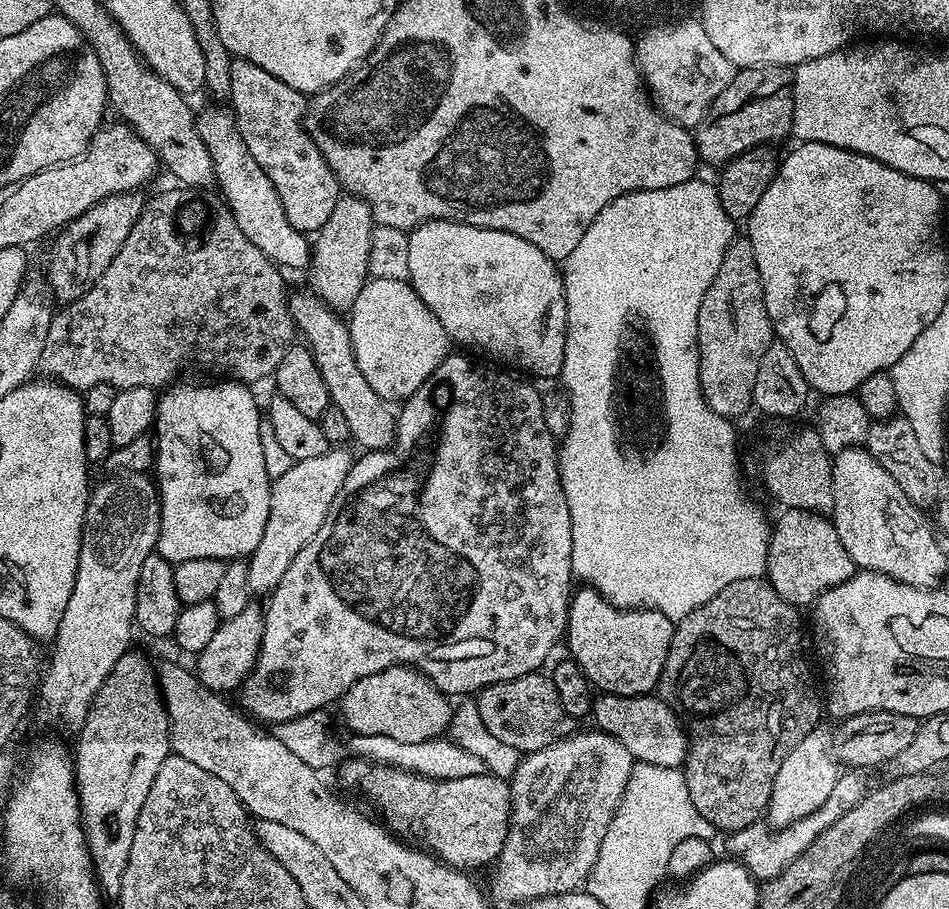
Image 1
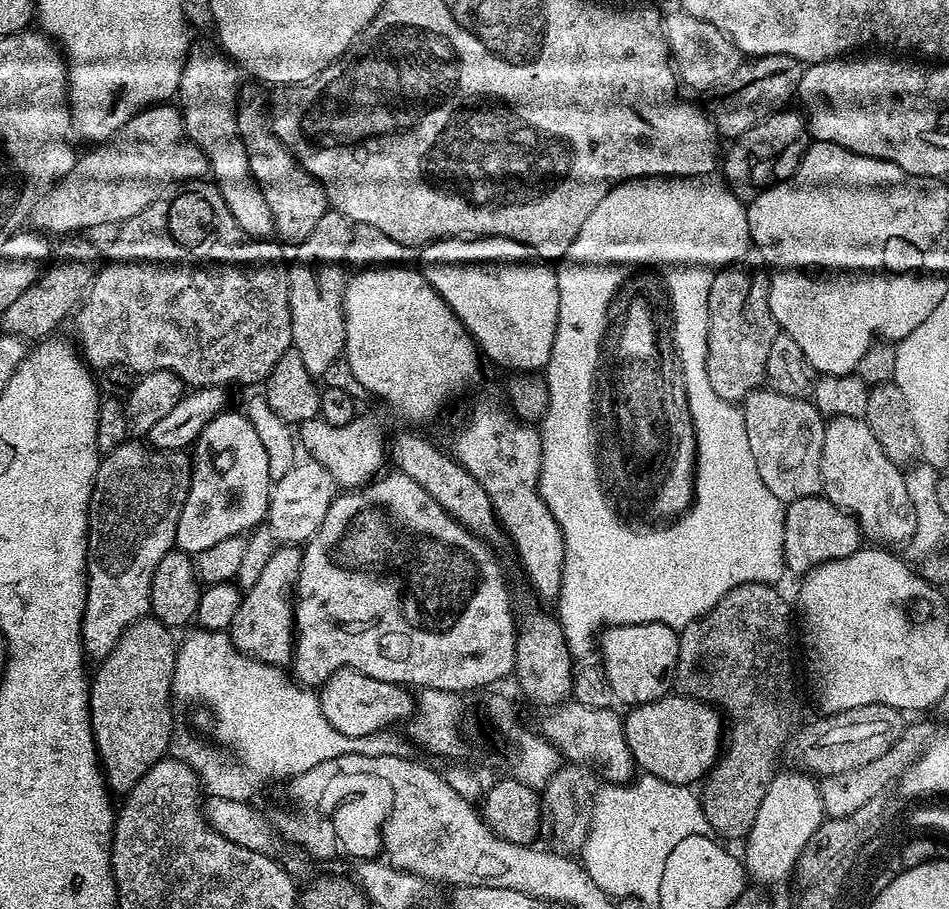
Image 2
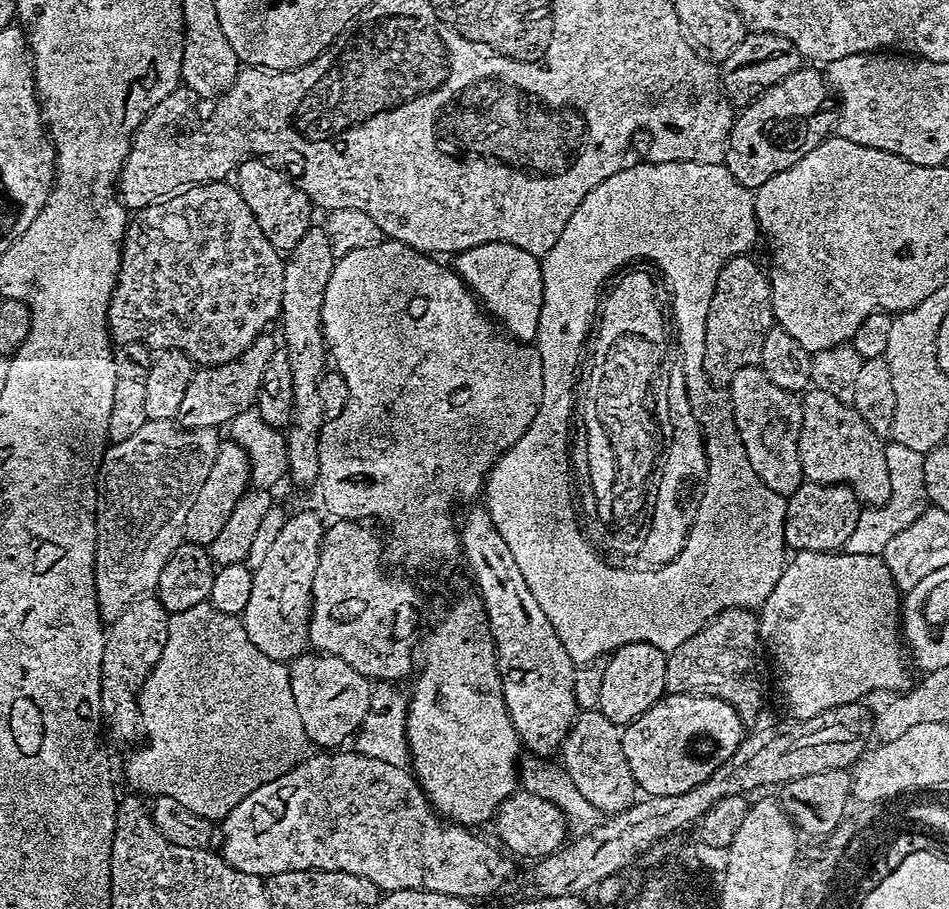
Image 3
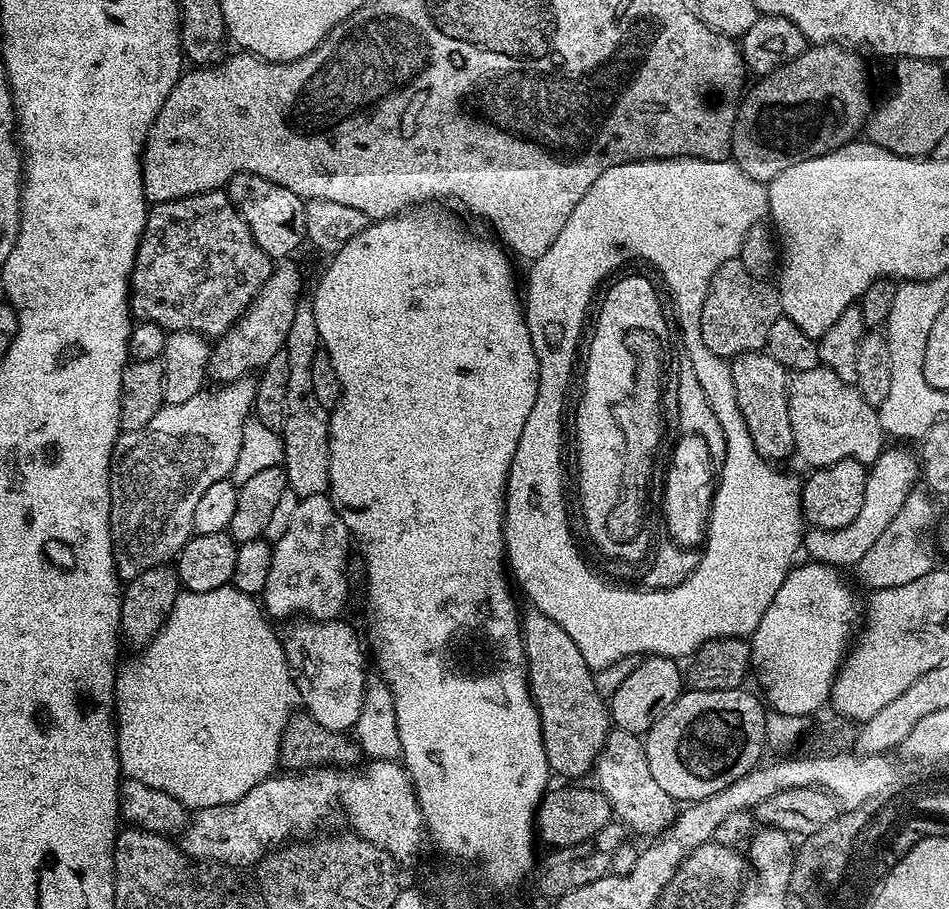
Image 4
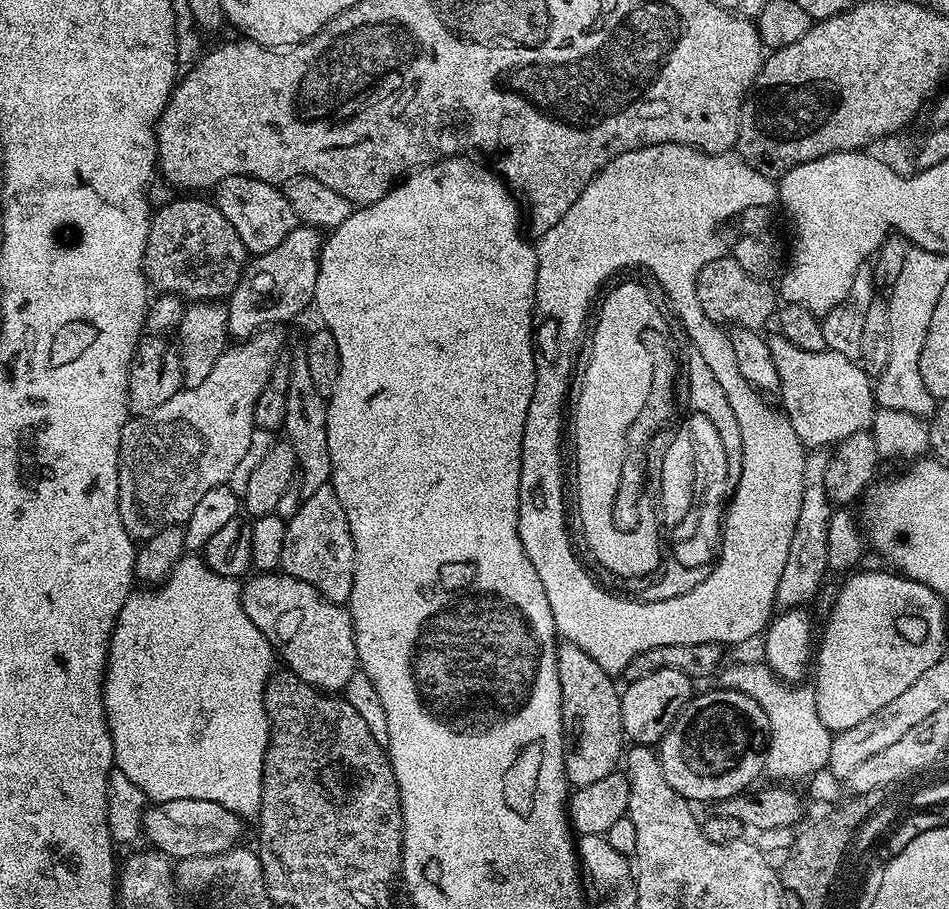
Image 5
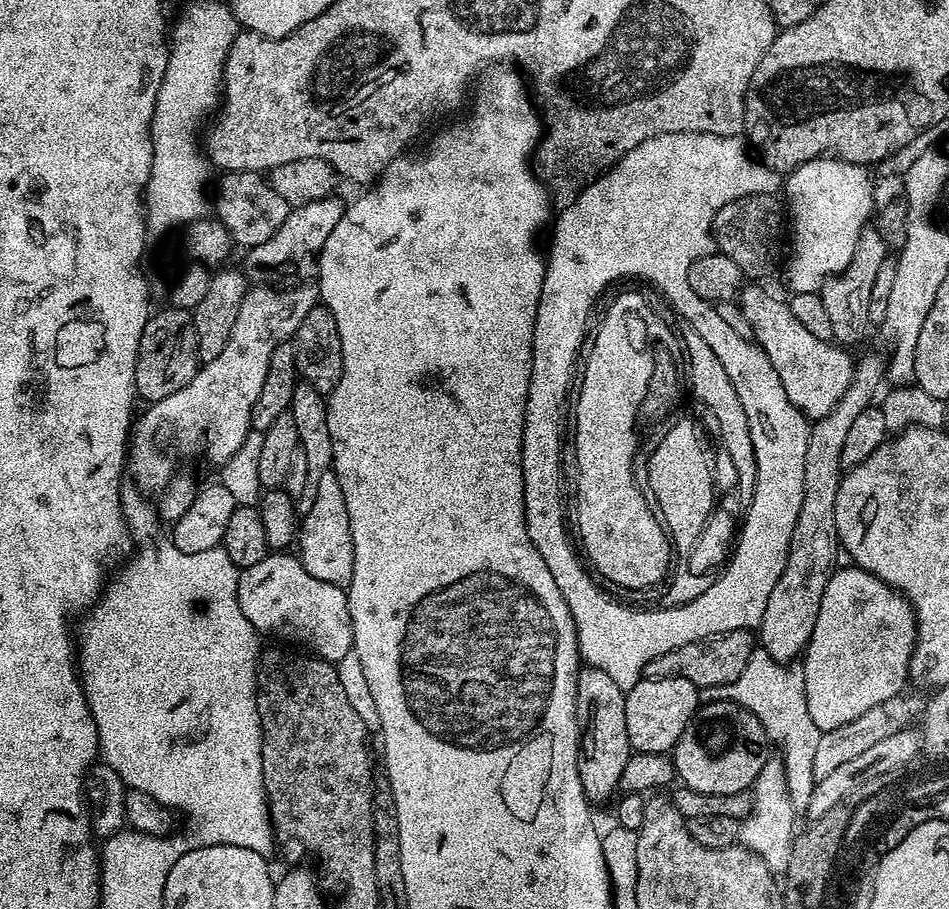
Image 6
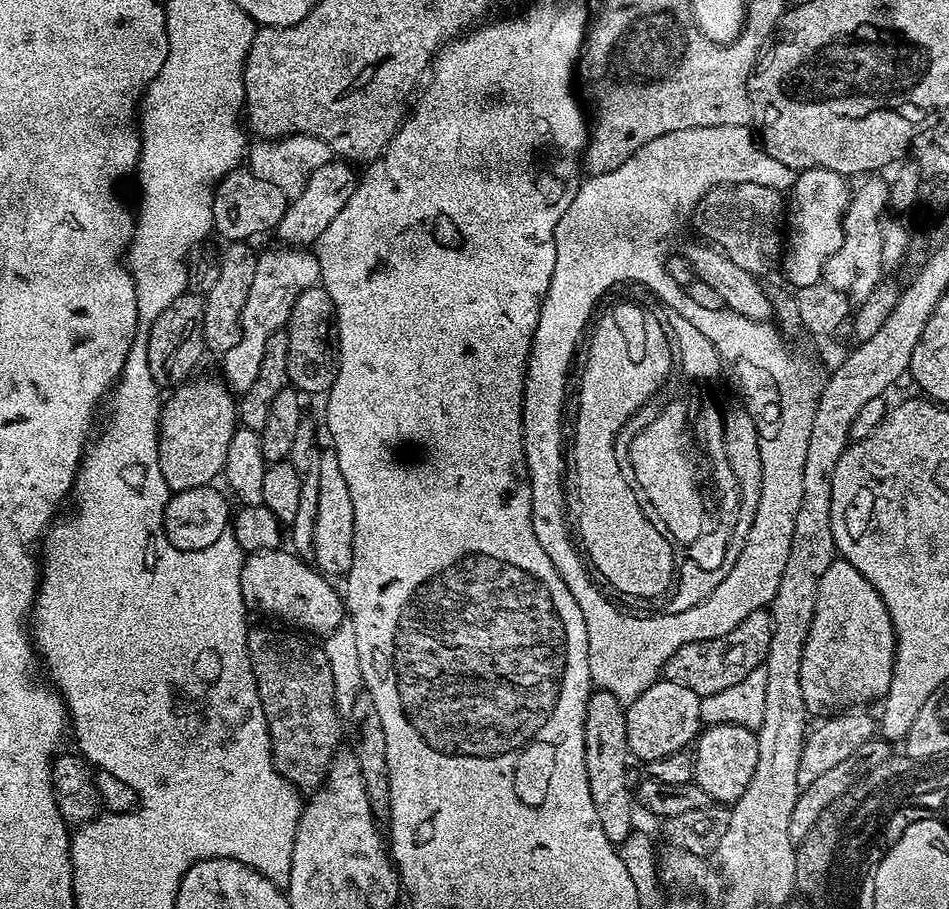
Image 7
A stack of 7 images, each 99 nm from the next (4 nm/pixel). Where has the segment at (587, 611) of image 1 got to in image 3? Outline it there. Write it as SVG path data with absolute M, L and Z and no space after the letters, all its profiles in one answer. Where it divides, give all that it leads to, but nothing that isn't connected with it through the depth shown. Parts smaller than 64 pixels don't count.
M634 642L622 646L611 653L606 660L605 680L602 683L602 689L604 689L603 715L621 722L635 722L639 720L642 714L646 714L646 710L650 710L659 700L664 699L669 691L668 684L670 685L669 653L662 651L654 644L647 644L646 642Z

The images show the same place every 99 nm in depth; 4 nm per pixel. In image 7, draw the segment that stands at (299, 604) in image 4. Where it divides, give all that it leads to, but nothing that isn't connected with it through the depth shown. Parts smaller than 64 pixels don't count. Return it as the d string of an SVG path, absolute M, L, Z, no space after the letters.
M331 450L319 453L314 471L318 474L318 518L314 518L314 546L311 557L319 571L329 578L347 577L354 562L354 501L350 498L350 486L338 466L338 454Z

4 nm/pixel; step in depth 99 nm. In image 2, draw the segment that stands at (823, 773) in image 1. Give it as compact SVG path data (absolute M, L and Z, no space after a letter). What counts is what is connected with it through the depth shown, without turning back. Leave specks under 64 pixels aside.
M780 770L772 777L770 786L766 786L762 806L758 806L754 826L743 841L743 865L747 875L760 884L780 884L788 875L791 877L806 842L810 842L810 834L814 834L826 819L819 783L809 773L791 771Z

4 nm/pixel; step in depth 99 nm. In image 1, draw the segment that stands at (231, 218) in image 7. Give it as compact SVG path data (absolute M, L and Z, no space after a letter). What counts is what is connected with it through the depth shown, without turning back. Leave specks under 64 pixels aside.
M236 58L230 66L230 108L236 117L236 129L238 134L242 134L242 142L246 142L250 154L254 154L254 162L266 170L266 178L274 182L274 190L278 190L278 198L282 200L282 210L286 212L290 226L305 234L319 232L322 226L326 226L330 214L334 214L334 206L338 206L342 189L334 170L330 170L326 158L322 158L318 146L304 129L305 93L286 86L286 82L262 70L262 66Z

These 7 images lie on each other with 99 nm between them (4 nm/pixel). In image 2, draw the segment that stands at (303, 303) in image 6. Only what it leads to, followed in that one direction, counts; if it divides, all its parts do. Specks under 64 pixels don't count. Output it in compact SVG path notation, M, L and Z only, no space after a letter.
M125 442L101 459L88 507L88 593L82 634L84 650L89 657L108 656L124 631L141 616L149 615L154 569L167 552L173 551L178 518L188 497L188 483L191 481L190 456L184 450L171 452L153 448L144 442Z

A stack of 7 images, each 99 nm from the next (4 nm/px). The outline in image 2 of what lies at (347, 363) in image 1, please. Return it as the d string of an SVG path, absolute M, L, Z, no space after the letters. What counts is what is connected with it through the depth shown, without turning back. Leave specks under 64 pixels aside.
M400 432L390 440L390 460L399 471L405 472L442 510L446 510L466 530L485 542L492 542L496 535L501 535L502 529L496 518L496 511L492 509L489 499L482 485L467 472L447 451L435 448L424 436L415 436L412 432Z

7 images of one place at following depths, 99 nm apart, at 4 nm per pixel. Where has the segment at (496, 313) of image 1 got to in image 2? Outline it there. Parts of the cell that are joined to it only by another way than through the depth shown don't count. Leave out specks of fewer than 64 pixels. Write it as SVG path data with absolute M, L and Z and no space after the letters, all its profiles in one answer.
M501 236L434 240L432 243L424 245L422 255L424 255L424 265L422 265L424 277L428 279L430 286L434 286L434 290L438 290L438 294L450 306L450 310L454 310L454 314L460 319L461 326L472 335L476 347L487 359L489 356L500 368L513 368L516 374L536 374L548 367L548 359L552 356L554 350L554 330L558 330L558 278L556 277L556 268L551 263L530 258L526 246Z

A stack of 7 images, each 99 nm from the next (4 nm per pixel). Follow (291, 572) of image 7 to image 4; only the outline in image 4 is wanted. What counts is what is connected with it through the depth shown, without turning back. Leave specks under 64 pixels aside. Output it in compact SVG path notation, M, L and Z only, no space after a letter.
M311 618L301 619L299 622L296 622L296 623L301 623L301 624L294 625L293 628L289 630L288 636L285 635L283 637L283 642L284 642L284 653L286 654L286 662L288 663L289 670L292 672L292 679L296 681L296 690L298 693L298 700L301 705L305 704L305 706L308 707L308 708L305 708L307 715L313 716L314 719L316 719L316 721L319 722L322 726L326 726L326 730L334 730L335 732L347 733L349 730L355 729L356 723L358 722L358 714L362 710L362 698L364 697L364 691L366 690L366 686L368 685L368 681L370 679L370 672L367 672L367 670L364 669L364 656L366 660L366 652L365 652L365 649L364 649L364 652L362 649L360 649L360 640L358 637L356 637L355 630L352 629L350 625L343 624L342 621L343 619L340 619L340 618L337 618L334 620L313 620Z

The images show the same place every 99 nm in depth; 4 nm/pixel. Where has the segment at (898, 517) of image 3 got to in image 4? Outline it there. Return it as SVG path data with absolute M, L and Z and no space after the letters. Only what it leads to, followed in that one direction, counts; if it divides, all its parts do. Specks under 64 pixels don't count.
M892 446L885 447L883 451L880 452L878 459L873 463L869 468L868 468L868 476L866 480L866 493L865 497L862 500L862 507L860 510L858 510L858 515L856 518L854 518L854 521L849 524L849 526L844 526L840 527L838 530L832 530L832 531L826 531L822 528L810 528L805 531L805 534L803 535L802 538L802 548L803 551L807 552L809 556L807 556L813 563L819 563L819 564L824 564L824 565L830 565L832 568L837 569L837 570L845 570L844 568L847 567L847 569L852 568L855 566L856 563L859 562L860 558L866 554L867 550L871 548L872 545L874 545L874 541L879 538L879 536L886 530L886 526L894 520L896 514L900 512L900 508L902 508L903 503L905 502L908 494L912 491L914 488L915 484L920 480L920 475L921 475L921 467L920 467L920 462L919 459L917 458L917 455L912 451L912 453L902 449L905 447L902 446L896 446L900 448L892 448Z

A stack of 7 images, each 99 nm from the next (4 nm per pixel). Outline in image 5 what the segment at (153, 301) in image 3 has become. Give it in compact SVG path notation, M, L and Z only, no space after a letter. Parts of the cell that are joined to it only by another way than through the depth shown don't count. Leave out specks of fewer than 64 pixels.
M211 199L174 200L151 213L152 221L148 231L148 241L144 251L144 274L154 285L157 293L172 293L185 302L220 302L231 296L244 276L244 266L250 253L242 246L242 238L234 231L234 226L226 222L222 210Z

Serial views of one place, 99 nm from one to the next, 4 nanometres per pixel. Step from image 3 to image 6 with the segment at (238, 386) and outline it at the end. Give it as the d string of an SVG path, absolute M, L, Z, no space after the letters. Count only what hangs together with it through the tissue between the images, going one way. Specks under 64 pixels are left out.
M333 194L306 202L302 206L289 211L286 222L278 226L278 230L266 242L247 249L243 253L244 265L242 271L253 285L260 286L265 282L280 282L283 276L296 276L297 281L304 282L315 277L318 272L318 257L322 246L326 246L326 238L338 226L338 218L342 218L346 207L345 201L339 200L339 195Z

